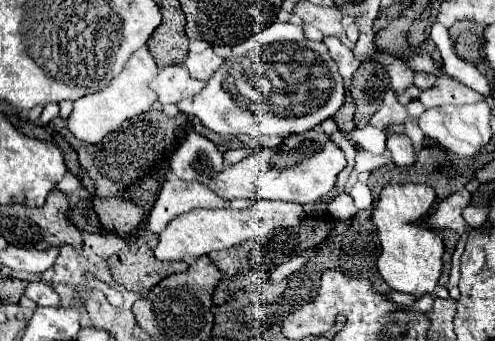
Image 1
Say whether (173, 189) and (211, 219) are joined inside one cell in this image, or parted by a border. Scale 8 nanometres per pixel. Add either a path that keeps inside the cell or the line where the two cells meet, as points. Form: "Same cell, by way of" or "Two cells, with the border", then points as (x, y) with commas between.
Two cells, with the border (158, 236), (166, 228), (168, 222), (177, 218), (180, 214), (193, 209), (226, 209), (229, 207)

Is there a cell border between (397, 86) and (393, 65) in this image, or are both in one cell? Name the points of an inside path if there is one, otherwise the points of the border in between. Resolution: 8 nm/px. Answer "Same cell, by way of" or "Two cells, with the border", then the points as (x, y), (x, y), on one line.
Same cell, by way of (397, 76)

